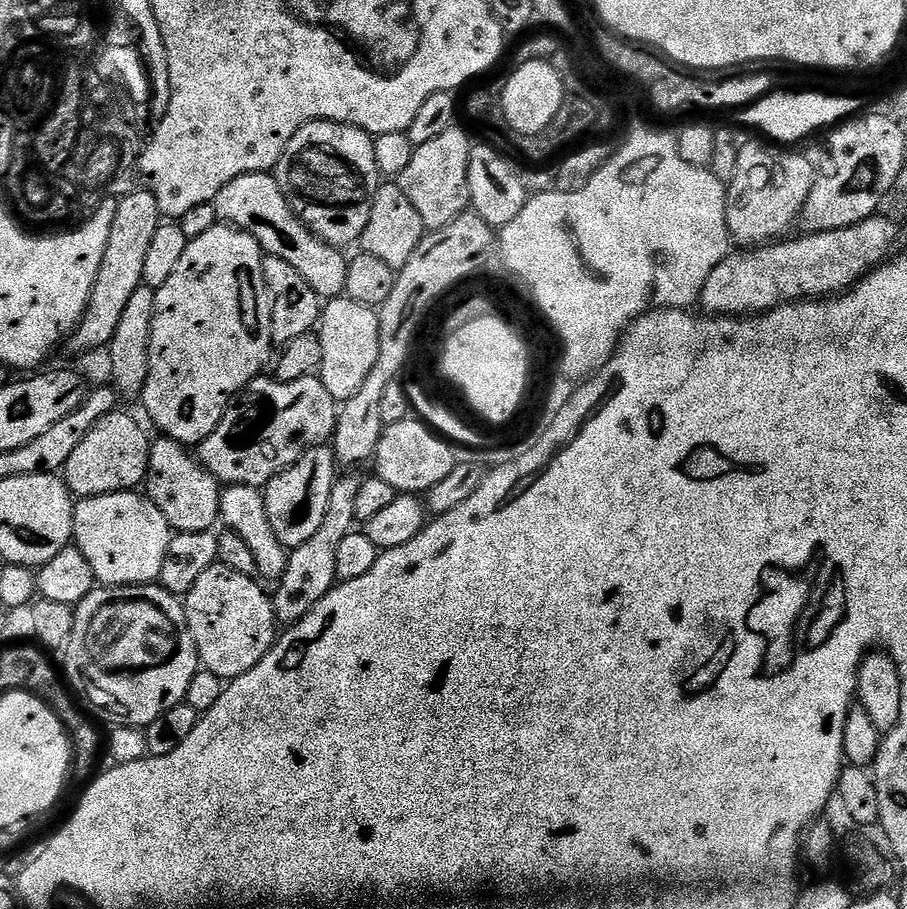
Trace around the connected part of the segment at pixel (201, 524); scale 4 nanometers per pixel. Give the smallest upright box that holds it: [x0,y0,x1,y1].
[146,438,222,533]

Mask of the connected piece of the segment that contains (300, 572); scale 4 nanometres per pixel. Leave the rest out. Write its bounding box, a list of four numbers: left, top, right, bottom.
[272,474,362,623]

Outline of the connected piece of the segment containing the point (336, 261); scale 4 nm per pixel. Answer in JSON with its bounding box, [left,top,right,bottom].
[214,172,349,298]

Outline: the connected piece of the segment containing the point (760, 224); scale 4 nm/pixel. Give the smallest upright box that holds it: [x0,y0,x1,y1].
[726,144,816,246]

